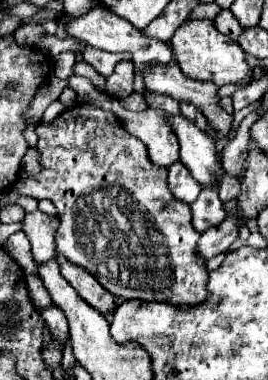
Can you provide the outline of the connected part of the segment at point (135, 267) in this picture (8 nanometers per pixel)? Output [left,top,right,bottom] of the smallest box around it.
[16,104,208,305]

